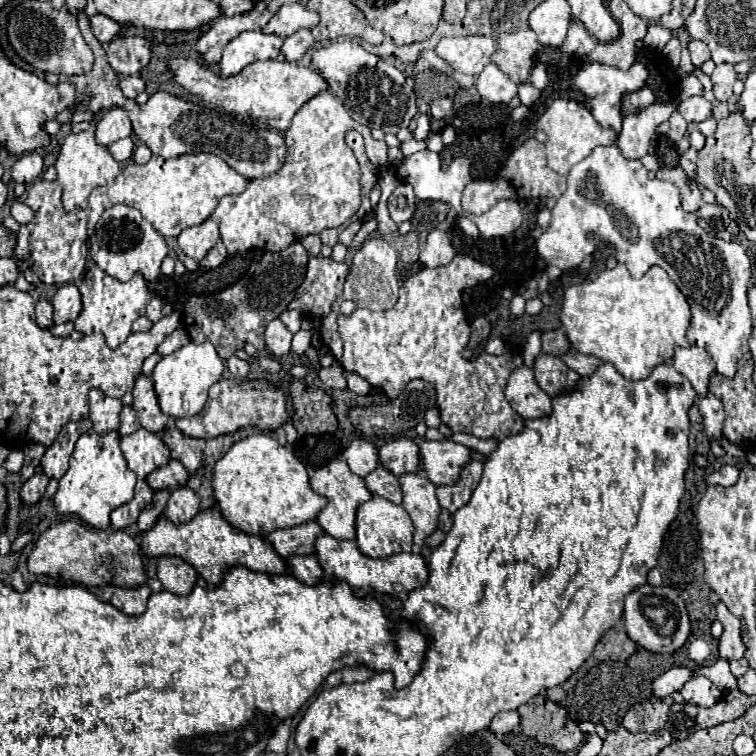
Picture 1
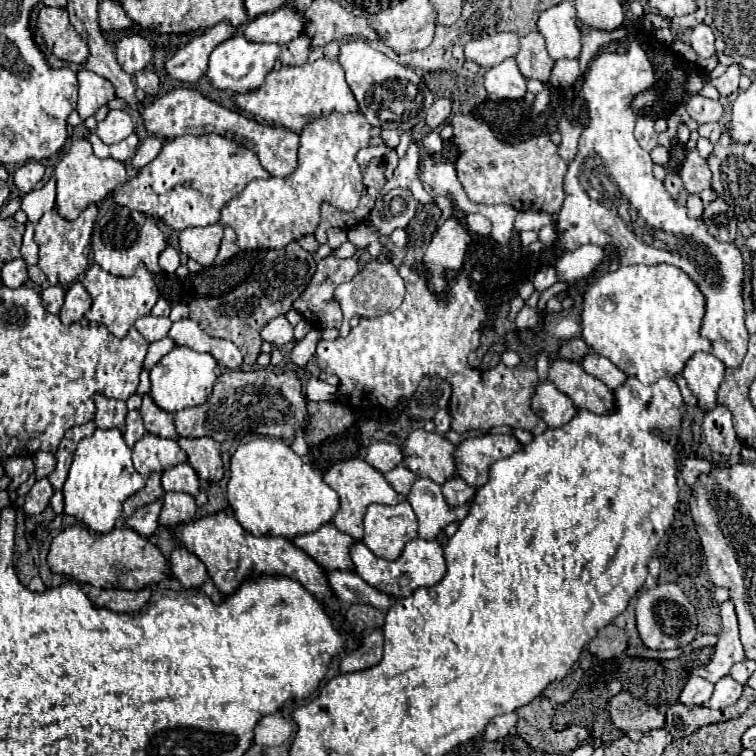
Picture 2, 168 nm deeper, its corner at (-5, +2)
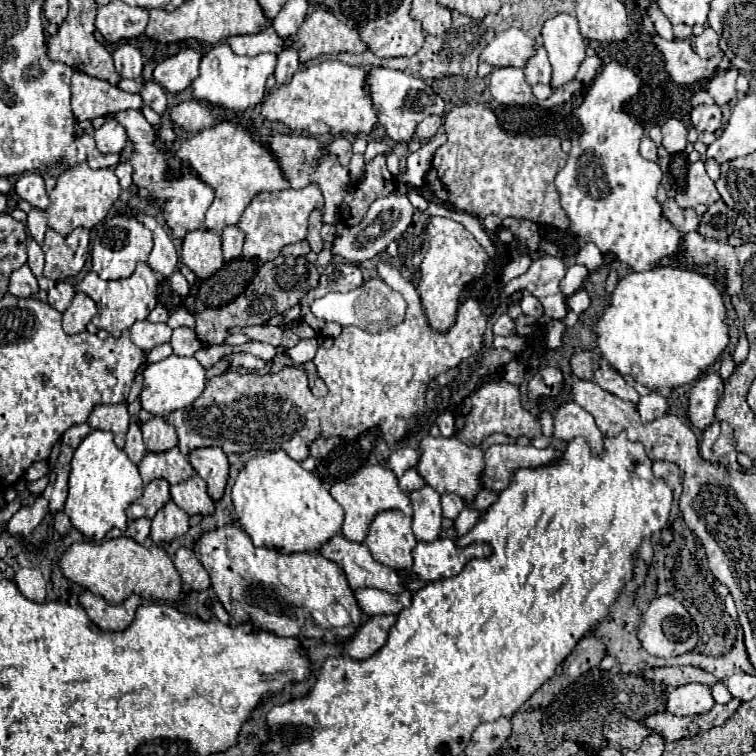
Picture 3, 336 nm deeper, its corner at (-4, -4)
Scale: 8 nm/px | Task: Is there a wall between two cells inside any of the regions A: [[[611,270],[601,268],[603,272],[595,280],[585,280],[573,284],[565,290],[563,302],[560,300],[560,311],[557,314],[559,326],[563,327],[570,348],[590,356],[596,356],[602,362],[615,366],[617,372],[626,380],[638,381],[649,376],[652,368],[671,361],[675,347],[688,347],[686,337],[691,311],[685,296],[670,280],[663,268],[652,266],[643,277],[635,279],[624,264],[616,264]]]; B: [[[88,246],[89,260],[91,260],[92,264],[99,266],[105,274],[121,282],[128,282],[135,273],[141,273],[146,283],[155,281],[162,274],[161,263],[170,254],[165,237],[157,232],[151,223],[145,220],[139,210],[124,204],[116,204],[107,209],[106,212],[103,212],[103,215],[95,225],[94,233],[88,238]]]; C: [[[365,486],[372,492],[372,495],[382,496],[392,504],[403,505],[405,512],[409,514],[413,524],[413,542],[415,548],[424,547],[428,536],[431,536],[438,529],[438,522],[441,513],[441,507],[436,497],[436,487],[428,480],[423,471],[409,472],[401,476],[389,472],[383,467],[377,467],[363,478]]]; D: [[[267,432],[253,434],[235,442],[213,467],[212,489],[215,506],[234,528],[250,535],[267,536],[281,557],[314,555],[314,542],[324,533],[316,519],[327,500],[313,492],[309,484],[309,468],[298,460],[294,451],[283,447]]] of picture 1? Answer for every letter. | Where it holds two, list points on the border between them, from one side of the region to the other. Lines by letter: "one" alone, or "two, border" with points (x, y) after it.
A: one
B: one
C: two, border (398, 477), (401, 491), (402, 504)
D: two, border (315, 521), (304, 521), (290, 527), (280, 527), (266, 535)

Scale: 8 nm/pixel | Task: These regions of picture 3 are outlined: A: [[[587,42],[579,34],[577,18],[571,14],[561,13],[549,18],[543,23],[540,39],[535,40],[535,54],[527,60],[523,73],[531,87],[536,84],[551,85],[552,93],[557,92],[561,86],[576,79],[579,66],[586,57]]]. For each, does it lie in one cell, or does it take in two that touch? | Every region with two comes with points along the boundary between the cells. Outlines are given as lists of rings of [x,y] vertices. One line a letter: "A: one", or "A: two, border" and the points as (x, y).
A: two, border (540, 39), (551, 67), (550, 84)

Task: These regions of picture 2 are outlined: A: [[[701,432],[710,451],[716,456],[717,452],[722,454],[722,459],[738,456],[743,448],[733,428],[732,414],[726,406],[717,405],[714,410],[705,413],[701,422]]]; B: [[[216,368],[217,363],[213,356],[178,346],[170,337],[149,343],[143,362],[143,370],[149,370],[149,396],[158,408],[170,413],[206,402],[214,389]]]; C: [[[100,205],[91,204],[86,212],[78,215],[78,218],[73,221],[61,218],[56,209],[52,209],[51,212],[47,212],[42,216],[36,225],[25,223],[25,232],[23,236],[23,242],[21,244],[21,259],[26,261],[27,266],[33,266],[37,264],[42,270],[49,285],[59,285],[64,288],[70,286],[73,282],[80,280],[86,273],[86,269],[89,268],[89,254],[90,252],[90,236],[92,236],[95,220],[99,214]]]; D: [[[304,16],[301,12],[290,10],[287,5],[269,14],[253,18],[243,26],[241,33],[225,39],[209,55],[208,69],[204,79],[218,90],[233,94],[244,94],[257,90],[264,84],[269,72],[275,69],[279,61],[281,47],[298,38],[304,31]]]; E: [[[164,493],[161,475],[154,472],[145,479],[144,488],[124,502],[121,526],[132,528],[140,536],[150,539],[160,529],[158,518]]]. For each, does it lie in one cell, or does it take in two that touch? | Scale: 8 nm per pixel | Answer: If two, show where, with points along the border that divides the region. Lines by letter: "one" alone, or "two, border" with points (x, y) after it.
A: one
B: two, border (177, 345), (163, 357), (149, 371)
C: two, border (35, 225), (34, 240), (38, 247), (37, 263)
D: two, border (241, 32), (249, 41), (272, 42), (277, 43), (280, 47)
E: two, border (160, 499), (155, 499), (142, 505), (122, 519)

